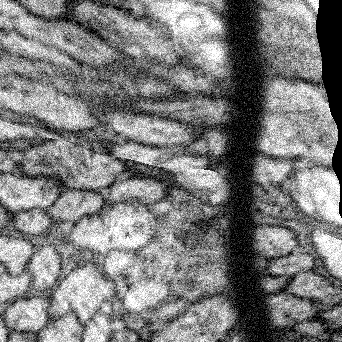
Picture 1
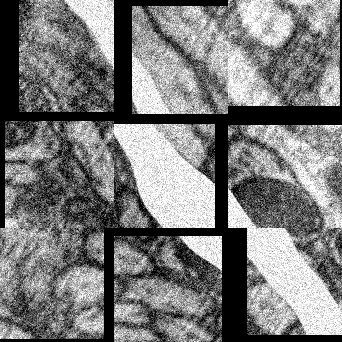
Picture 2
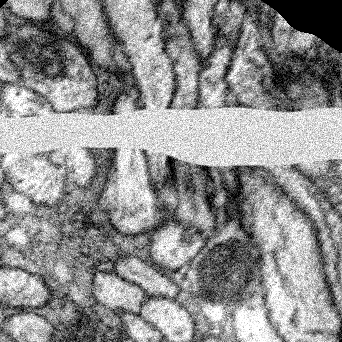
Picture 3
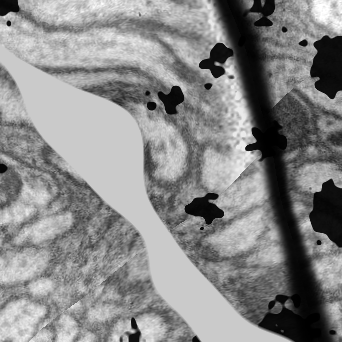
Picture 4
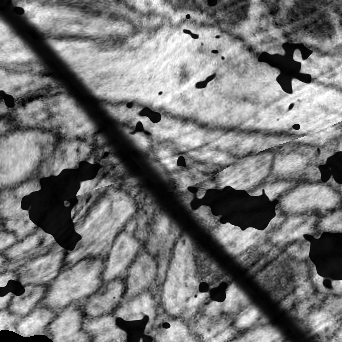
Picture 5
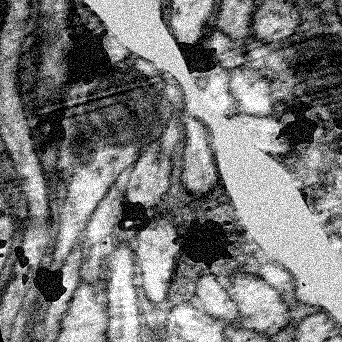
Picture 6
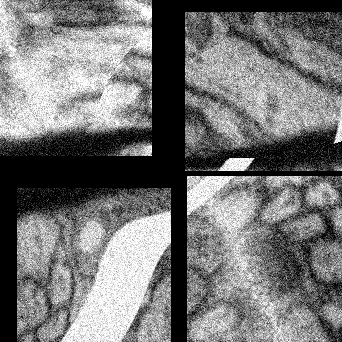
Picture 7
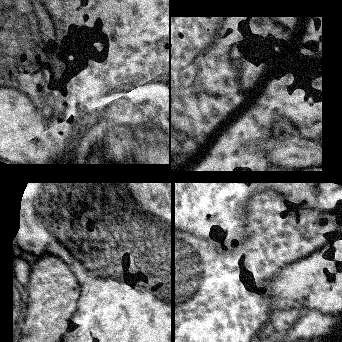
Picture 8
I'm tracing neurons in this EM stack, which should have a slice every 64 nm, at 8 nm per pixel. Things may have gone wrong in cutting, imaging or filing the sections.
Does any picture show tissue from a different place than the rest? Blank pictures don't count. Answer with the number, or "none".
8

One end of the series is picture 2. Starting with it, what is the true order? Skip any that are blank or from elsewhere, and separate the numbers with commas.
2, 4, 6, 3, 1, 7, 5

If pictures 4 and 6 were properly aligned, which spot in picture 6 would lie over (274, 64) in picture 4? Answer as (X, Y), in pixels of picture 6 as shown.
(24, 101)

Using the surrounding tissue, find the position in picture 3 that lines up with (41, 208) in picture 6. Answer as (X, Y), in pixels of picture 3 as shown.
(254, 95)

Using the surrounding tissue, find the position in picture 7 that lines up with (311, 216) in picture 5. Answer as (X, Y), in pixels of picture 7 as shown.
(305, 186)

